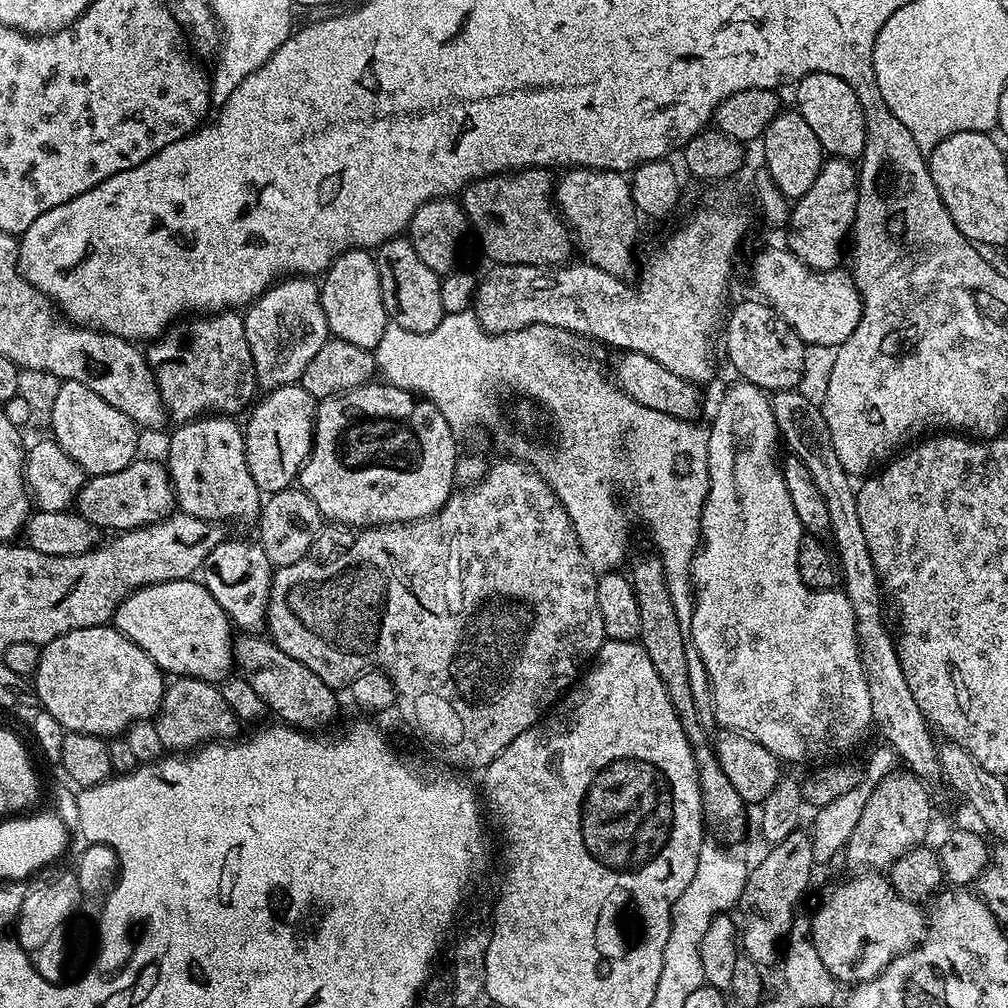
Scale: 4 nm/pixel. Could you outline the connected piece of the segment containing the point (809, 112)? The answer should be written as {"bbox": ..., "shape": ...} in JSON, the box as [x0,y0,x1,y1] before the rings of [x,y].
{"bbox":[795,72,866,161],"shape":[[[815,72],[803,76],[800,83],[795,85],[795,111],[806,118],[810,130],[814,130],[818,142],[824,147],[825,153],[832,158],[843,158],[855,161],[866,146],[866,126],[864,107],[860,104],[858,94],[842,78],[834,78],[834,74]]]}

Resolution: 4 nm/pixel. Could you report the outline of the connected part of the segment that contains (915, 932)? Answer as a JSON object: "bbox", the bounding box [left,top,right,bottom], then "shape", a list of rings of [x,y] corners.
{"bbox":[810,870,926,984],"shape":[[[864,870],[853,880],[836,884],[824,896],[810,919],[810,939],[818,958],[836,981],[863,984],[883,972],[893,958],[915,948],[926,935],[926,916],[900,896],[887,875]]]}

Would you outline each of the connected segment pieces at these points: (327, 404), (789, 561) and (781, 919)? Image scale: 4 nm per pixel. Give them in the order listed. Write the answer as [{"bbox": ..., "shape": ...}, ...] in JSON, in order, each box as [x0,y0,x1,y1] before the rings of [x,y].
[{"bbox":[298,382,458,530],"shape":[[[365,382],[354,390],[337,392],[335,396],[328,396],[317,403],[316,432],[312,436],[312,453],[308,455],[308,461],[300,469],[298,477],[299,487],[303,488],[306,494],[310,494],[310,498],[314,498],[314,506],[318,506],[321,517],[325,521],[346,524],[356,530],[375,528],[377,524],[398,524],[433,516],[450,499],[454,485],[457,483],[455,464],[458,457],[458,451],[456,451],[458,436],[448,425],[446,418],[428,400],[387,382],[376,383]]]},{"bbox":[690,382,874,764],"shape":[[[735,382],[724,392],[724,397],[720,400],[720,405],[716,408],[716,417],[713,418],[712,424],[708,428],[708,491],[704,498],[704,509],[702,510],[702,518],[700,519],[700,547],[696,553],[696,557],[692,560],[692,590],[694,593],[694,603],[692,606],[692,622],[690,625],[690,644],[698,650],[698,654],[702,658],[702,662],[706,666],[706,674],[710,678],[710,686],[712,687],[712,715],[715,723],[721,729],[730,732],[741,732],[744,736],[754,738],[754,742],[758,742],[762,746],[766,746],[766,750],[770,750],[770,754],[774,754],[777,760],[792,764],[800,764],[803,760],[818,760],[817,762],[827,761],[829,758],[840,758],[843,752],[848,752],[851,748],[856,748],[864,740],[864,735],[868,731],[873,731],[874,723],[871,714],[870,690],[867,688],[867,676],[864,673],[862,658],[860,657],[858,634],[855,633],[855,614],[854,608],[850,604],[847,594],[842,590],[813,590],[806,586],[806,582],[802,582],[802,574],[798,570],[798,554],[800,553],[800,543],[803,542],[806,531],[798,520],[797,511],[794,510],[794,505],[790,502],[790,491],[786,490],[786,482],[783,481],[781,472],[781,461],[776,458],[776,444],[778,445],[778,433],[775,424],[774,410],[771,409],[769,393],[763,388],[754,386],[747,382]]]},{"bbox":[739,830,812,966],"shape":[[[797,830],[782,842],[771,845],[768,853],[748,873],[739,907],[748,911],[748,921],[742,924],[742,950],[755,964],[767,966],[776,956],[776,947],[791,933],[796,903],[804,896],[812,880],[812,837]]]}]

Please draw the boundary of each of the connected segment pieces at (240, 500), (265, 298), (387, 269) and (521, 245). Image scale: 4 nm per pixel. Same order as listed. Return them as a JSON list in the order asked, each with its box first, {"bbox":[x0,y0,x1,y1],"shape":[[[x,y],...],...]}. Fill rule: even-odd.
[{"bbox":[166,414,262,522],"shape":[[[205,414],[197,419],[189,420],[187,424],[181,424],[175,431],[171,433],[171,440],[169,442],[169,452],[166,459],[166,467],[169,475],[172,477],[172,487],[174,489],[174,498],[178,503],[179,511],[190,514],[194,518],[202,518],[203,520],[210,520],[213,522],[229,522],[228,520],[248,520],[259,517],[260,509],[262,507],[262,493],[258,485],[254,482],[254,478],[248,469],[246,462],[246,446],[244,445],[244,430],[238,423],[235,424],[235,419],[229,418],[224,414]]]},{"bbox":[243,275,330,390],"shape":[[[295,275],[276,281],[264,291],[263,296],[247,305],[243,318],[246,342],[250,342],[250,354],[254,358],[256,382],[264,390],[277,388],[280,384],[297,383],[310,358],[314,358],[314,354],[318,354],[318,350],[322,350],[322,346],[330,339],[326,314],[320,305],[320,285],[312,278]]]},{"bbox":[374,235,446,334],"shape":[[[407,235],[395,236],[393,240],[381,244],[379,248],[375,249],[374,255],[378,266],[378,282],[382,290],[382,302],[386,306],[386,314],[391,323],[402,326],[402,330],[414,334],[426,334],[430,330],[434,330],[434,326],[445,323],[446,313],[442,310],[442,290],[440,289],[441,277],[434,270],[430,270],[430,266],[426,266],[426,262],[422,262],[422,258],[416,253],[412,241],[408,239]]]},{"bbox":[462,168,574,268],"shape":[[[522,168],[518,172],[501,172],[494,176],[484,176],[480,180],[474,180],[462,193],[462,207],[468,216],[468,223],[471,231],[476,232],[476,236],[480,239],[480,248],[486,255],[492,259],[493,265],[497,264],[533,264],[534,266],[542,266],[547,268],[557,264],[569,263],[571,252],[574,252],[574,237],[567,224],[564,223],[564,217],[554,207],[554,176],[547,168]]]}]

